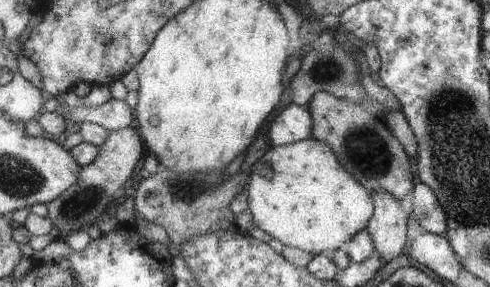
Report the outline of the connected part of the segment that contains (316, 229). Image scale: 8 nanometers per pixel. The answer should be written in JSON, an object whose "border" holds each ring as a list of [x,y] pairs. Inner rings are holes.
{"border":[[[310,137],[289,145],[271,146],[250,169],[248,191],[249,211],[258,228],[270,233],[285,247],[290,245],[306,252],[331,254],[342,250],[354,237],[368,228],[376,210],[374,195],[340,162],[334,151],[324,142]]]}

